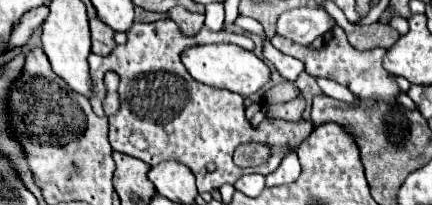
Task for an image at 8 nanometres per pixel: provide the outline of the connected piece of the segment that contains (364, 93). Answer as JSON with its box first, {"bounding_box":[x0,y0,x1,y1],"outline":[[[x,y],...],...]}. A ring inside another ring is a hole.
{"bounding_box":[272,29,402,103],"outline":[[[334,29],[332,37],[330,35],[324,35],[324,37],[316,39],[310,47],[296,45],[296,43],[284,39],[284,37],[274,37],[272,39],[272,45],[276,49],[280,49],[282,53],[292,55],[292,57],[304,61],[306,71],[312,77],[328,77],[328,79],[334,79],[340,85],[348,87],[360,99],[374,99],[374,101],[396,103],[396,95],[402,93],[400,87],[392,79],[388,79],[388,71],[382,65],[382,59],[386,55],[386,49],[376,47],[376,49],[370,49],[370,51],[358,51],[358,49],[354,49],[348,43],[346,33],[342,29]]]}

